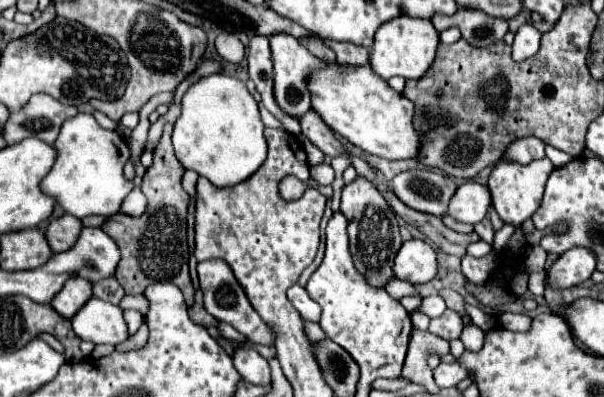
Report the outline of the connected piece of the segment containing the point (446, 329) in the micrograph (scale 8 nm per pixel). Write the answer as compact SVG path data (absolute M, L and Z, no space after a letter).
M447 309L441 317L431 319L431 323L429 323L429 331L431 331L433 335L441 337L441 339L451 341L451 339L457 339L457 337L461 335L461 331L463 331L463 321L461 321L459 313Z

